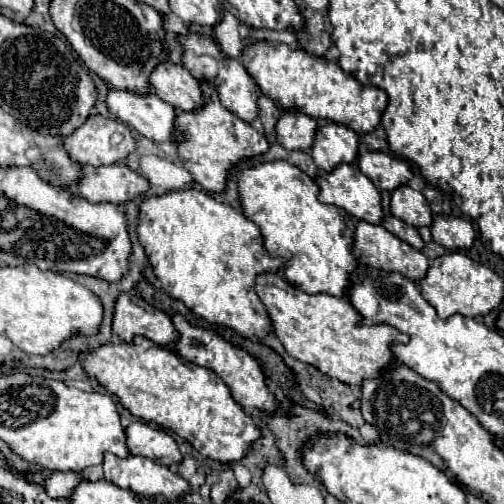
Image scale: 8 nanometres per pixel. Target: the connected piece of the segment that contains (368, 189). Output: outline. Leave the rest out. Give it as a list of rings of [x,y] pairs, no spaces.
[[[341,163],[329,173],[319,171],[315,183],[319,185],[319,199],[323,203],[337,205],[349,215],[375,225],[383,221],[379,191],[355,165]]]

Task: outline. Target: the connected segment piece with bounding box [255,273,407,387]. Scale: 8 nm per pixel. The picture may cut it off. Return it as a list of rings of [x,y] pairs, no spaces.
[[[277,273],[257,275],[255,291],[267,309],[273,333],[283,343],[285,351],[291,357],[317,367],[321,373],[349,385],[359,387],[363,377],[377,377],[395,361],[395,357],[391,357],[389,343],[395,341],[395,337],[399,337],[399,341],[407,341],[403,333],[395,333],[389,325],[359,325],[359,313],[351,309],[347,297],[333,297],[327,293],[309,295]]]

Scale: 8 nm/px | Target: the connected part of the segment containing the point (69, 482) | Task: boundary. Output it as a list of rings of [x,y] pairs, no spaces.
[[[53,471],[53,473],[49,473],[47,477],[43,477],[41,473],[33,473],[33,477],[35,477],[41,485],[45,485],[45,489],[47,489],[47,493],[49,493],[51,497],[69,497],[69,495],[71,495],[71,489],[83,479],[81,473],[73,473],[73,471],[69,471],[69,473]]]

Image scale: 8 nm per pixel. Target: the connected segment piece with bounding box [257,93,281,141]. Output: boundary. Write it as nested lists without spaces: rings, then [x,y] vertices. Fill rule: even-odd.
[[[259,93],[259,97],[257,97],[257,107],[259,107],[259,119],[263,123],[265,135],[269,141],[273,141],[275,139],[275,117],[279,117],[281,109],[275,105],[273,99],[269,99],[263,93]]]

